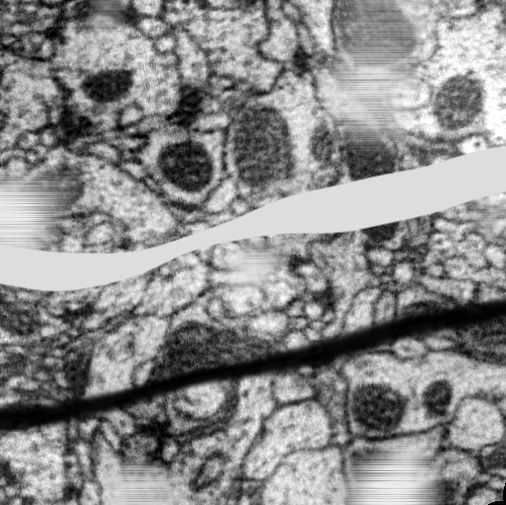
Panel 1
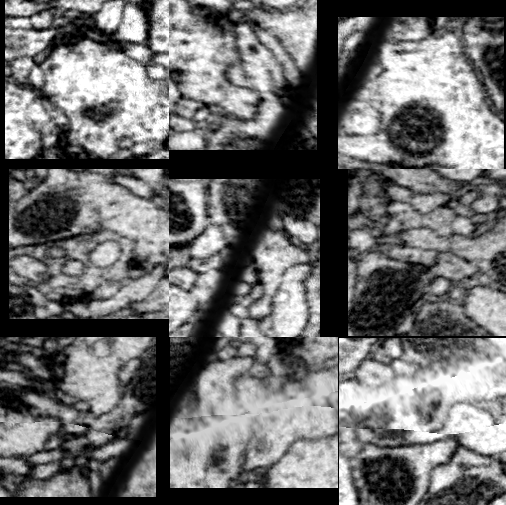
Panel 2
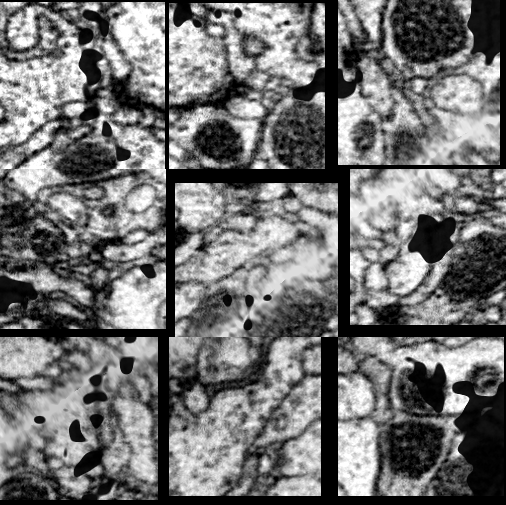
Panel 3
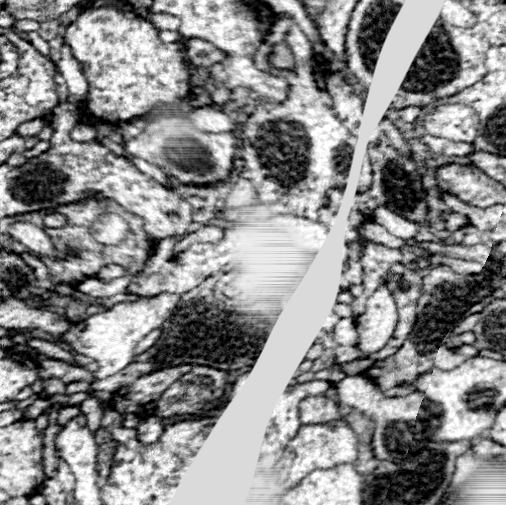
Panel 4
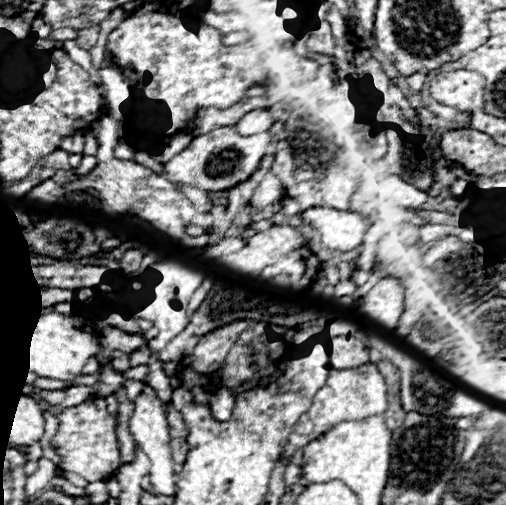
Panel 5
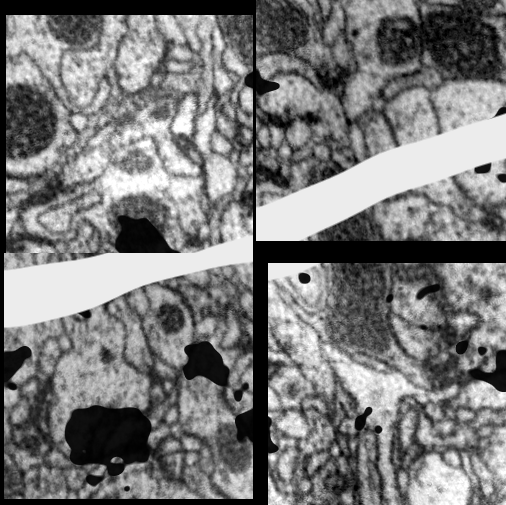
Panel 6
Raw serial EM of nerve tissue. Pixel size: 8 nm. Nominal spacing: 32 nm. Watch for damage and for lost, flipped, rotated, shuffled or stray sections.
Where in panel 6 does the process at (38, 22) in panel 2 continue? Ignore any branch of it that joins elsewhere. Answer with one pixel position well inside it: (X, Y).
(26, 458)

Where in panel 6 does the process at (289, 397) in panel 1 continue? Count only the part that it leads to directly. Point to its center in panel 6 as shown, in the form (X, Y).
(380, 139)

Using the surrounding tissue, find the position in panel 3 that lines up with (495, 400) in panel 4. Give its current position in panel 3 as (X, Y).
(497, 378)

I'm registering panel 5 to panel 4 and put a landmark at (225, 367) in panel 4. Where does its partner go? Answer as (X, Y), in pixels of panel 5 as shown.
(284, 322)

